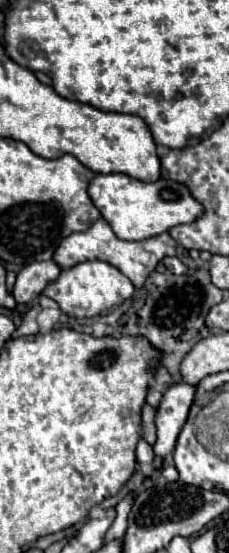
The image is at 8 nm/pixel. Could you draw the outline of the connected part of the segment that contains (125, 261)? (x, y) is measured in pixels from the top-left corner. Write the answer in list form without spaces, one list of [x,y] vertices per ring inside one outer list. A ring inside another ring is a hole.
[[[99,218],[89,230],[75,232],[75,234],[67,236],[57,246],[57,250],[53,254],[53,260],[57,262],[59,268],[71,268],[71,266],[81,264],[85,260],[103,260],[103,262],[109,262],[115,268],[119,268],[135,284],[135,288],[141,288],[143,282],[145,282],[145,276],[155,270],[155,266],[159,264],[161,256],[175,254],[175,246],[177,246],[177,242],[169,234],[159,234],[159,236],[153,236],[153,238],[147,238],[147,240],[139,240],[139,242],[119,240],[115,236],[115,232],[111,230],[111,226],[107,224],[107,220]]]

